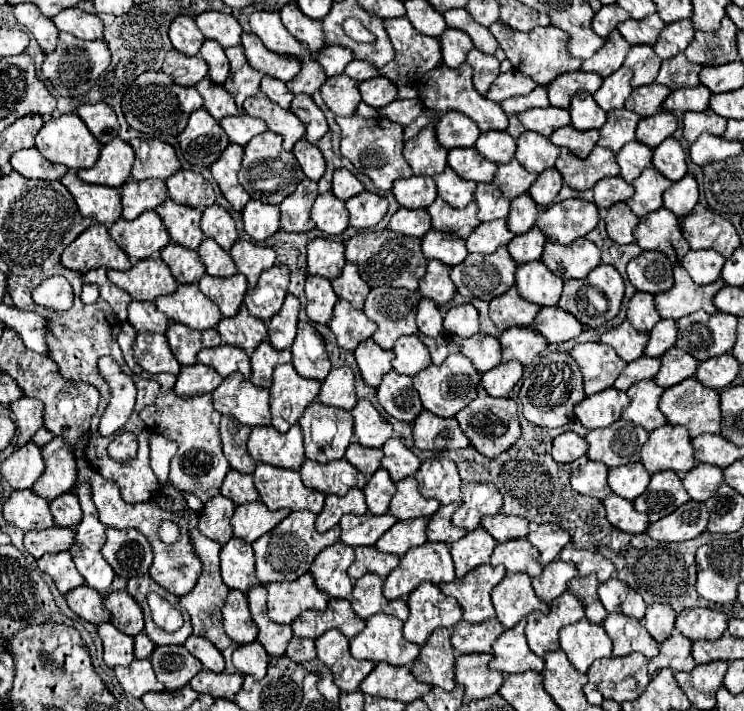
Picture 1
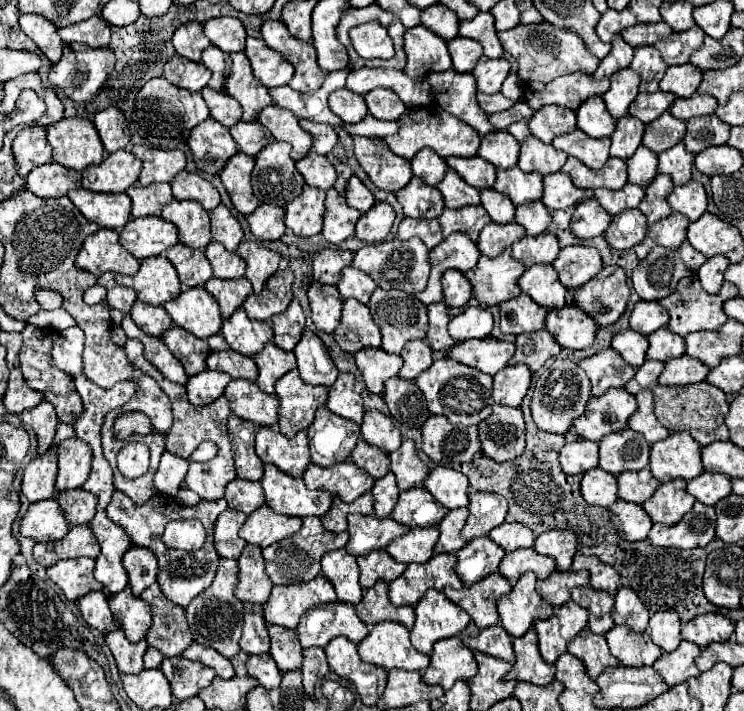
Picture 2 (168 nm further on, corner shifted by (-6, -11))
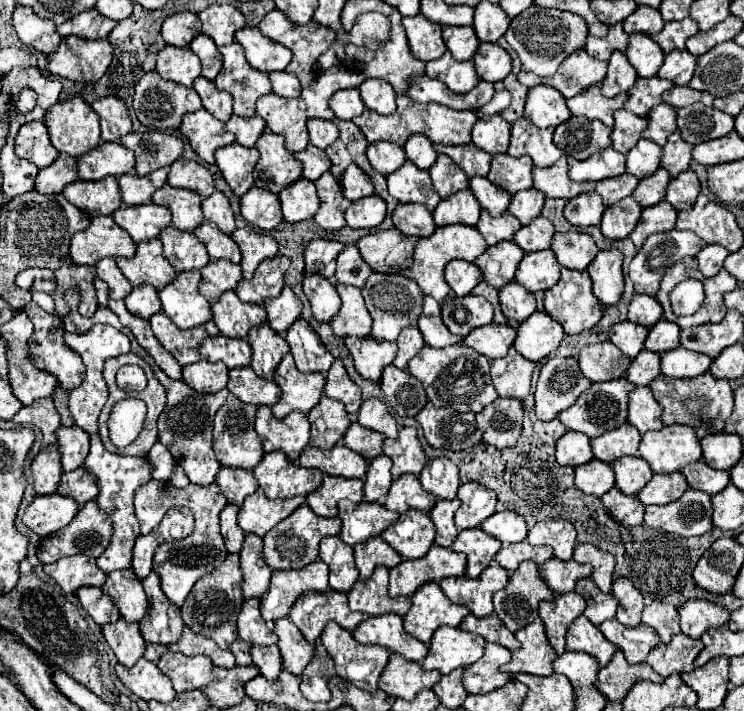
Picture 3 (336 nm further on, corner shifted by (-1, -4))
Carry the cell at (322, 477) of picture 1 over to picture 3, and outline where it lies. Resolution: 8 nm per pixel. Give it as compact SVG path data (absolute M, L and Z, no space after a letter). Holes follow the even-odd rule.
M341 443L333 445L331 449L317 449L313 445L307 445L299 457L299 463L303 467L321 469L327 475L355 479L363 479L363 473L367 471L367 461Z

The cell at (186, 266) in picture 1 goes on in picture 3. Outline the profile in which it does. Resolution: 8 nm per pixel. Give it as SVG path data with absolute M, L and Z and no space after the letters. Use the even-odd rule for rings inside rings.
M169 225L161 231L159 239L163 241L163 257L173 265L175 271L201 269L209 263L203 243L189 231L179 231Z

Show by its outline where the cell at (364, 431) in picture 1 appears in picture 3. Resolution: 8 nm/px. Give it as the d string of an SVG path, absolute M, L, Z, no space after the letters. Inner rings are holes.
M367 399L363 401L359 413L357 413L359 423L363 423L369 429L375 429L379 433L385 433L387 437L395 439L397 437L397 423L393 419L393 415L389 413L387 405L379 399Z

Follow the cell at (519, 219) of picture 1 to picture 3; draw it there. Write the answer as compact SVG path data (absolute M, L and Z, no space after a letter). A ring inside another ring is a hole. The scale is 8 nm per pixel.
M527 189L527 191L519 191L513 195L509 211L521 221L521 225L531 223L535 217L541 215L545 203L545 195L537 189Z

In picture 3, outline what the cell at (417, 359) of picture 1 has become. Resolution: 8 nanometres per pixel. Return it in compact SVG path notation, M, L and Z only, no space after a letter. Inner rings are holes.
M407 327L399 335L397 345L399 345L399 351L397 351L397 357L395 357L393 365L399 367L399 369L405 369L407 363L409 363L409 359L413 359L423 349L425 341L423 341L421 331L417 327Z

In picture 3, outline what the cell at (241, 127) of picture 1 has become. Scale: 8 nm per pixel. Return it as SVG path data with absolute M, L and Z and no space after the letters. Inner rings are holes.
M231 115L229 121L225 123L225 129L231 131L237 139L239 145L243 147L253 147L257 143L257 139L265 133L265 121L259 115L253 117L239 117L239 115Z

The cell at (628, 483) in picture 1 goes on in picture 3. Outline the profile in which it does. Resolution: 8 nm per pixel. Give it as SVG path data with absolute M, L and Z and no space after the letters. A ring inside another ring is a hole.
M621 457L613 461L611 467L615 471L615 485L625 495L637 495L653 475L651 467L641 457Z

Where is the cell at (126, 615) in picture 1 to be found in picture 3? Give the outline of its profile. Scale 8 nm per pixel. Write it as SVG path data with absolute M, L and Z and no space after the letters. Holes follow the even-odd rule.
M121 569L107 575L101 587L115 603L125 621L141 621L147 613L147 595L133 569Z

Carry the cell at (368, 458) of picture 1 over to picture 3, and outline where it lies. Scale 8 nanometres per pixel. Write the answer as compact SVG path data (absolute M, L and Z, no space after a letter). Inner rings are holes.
M353 421L349 425L349 429L345 431L345 437L343 437L343 443L349 449L353 449L359 455L363 455L367 461L373 461L373 457L381 455L383 441L385 441L385 435L383 433L373 431L373 429L367 429L359 421Z

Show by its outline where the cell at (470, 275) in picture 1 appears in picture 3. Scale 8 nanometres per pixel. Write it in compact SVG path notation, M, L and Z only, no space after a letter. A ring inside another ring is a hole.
M499 241L497 245L489 247L481 257L477 257L473 263L483 271L483 279L501 289L507 285L519 267L519 261L523 259L523 249L515 245L515 241Z

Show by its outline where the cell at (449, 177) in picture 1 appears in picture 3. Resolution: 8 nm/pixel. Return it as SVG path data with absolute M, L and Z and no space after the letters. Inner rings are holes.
M439 155L437 161L433 163L433 167L429 169L431 175L431 183L435 187L435 191L445 199L451 193L457 193L461 189L467 189L467 175L463 173L463 169L459 165L455 165L451 161L451 157L447 155Z

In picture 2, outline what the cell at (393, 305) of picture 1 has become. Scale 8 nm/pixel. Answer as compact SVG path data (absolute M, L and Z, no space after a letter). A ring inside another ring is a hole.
M376 288L370 298L368 308L372 312L372 320L376 322L376 326L382 332L382 350L386 350L390 354L400 354L408 342L426 338L428 314L426 314L426 306L420 304L420 300L416 296L412 296L408 292L400 292L400 290Z

